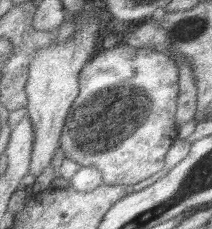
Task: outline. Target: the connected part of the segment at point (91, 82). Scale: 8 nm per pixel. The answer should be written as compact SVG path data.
M121 42L117 48L103 50L95 56L81 74L81 96L73 104L67 128L61 140L65 158L81 166L99 168L105 172L107 186L137 186L151 176L161 174L167 166L167 154L179 140L177 126L177 100L179 100L179 70L175 60L165 52L151 48L133 48Z

